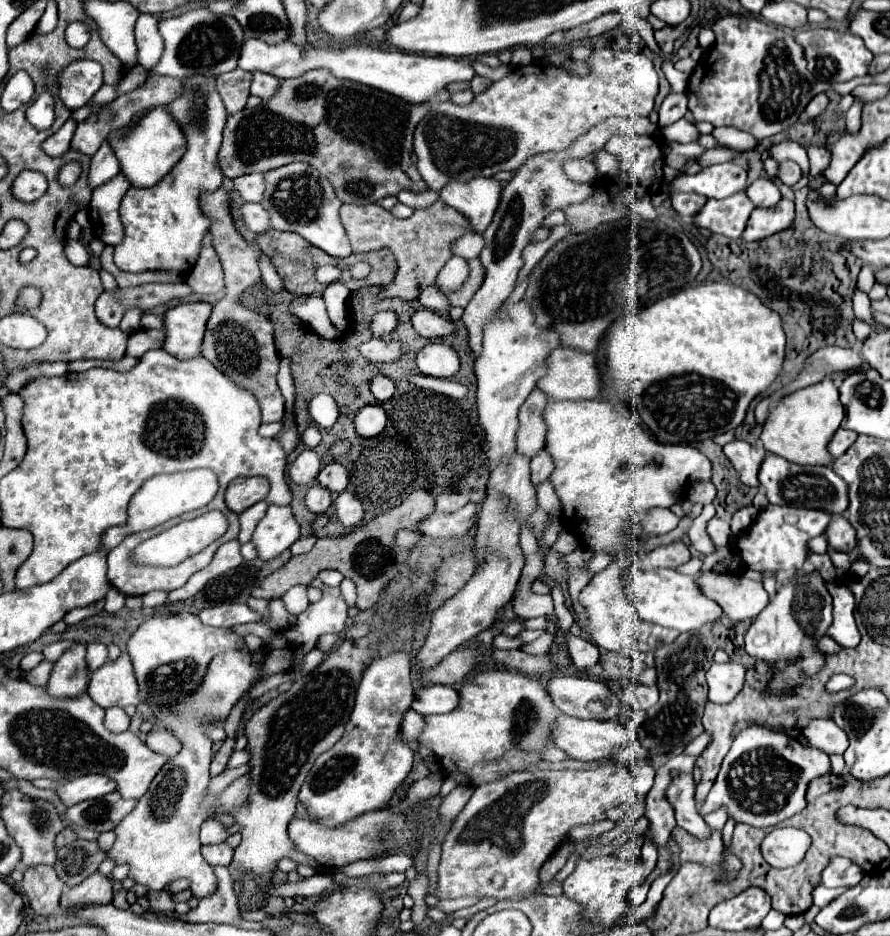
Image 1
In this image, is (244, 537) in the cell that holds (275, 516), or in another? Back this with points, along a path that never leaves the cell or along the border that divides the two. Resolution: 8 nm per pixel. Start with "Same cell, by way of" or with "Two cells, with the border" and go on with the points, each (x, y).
Two cells, with the border (251, 542), (252, 535), (256, 530), (256, 525), (258, 525), (258, 523), (262, 520), (262, 517), (264, 517), (264, 515), (266, 514), (269, 504)

